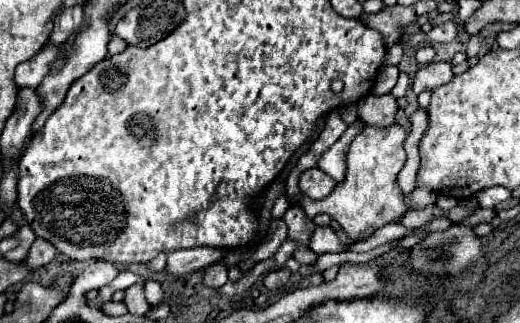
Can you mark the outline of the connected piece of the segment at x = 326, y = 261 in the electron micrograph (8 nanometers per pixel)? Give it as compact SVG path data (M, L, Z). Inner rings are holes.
M342 252L342 254L322 254L320 258L318 258L318 272L324 272L326 268L330 268L330 266L334 266L334 264L342 264L342 262L346 262L346 252Z

